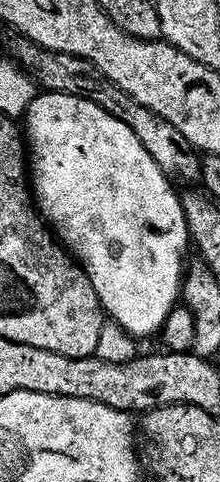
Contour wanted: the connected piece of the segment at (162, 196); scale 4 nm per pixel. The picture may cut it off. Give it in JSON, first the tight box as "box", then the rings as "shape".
{"box":[23,91,190,338],"shape":[[[49,91],[38,93],[31,100],[23,120],[24,123],[27,122],[27,128],[25,124],[25,138],[29,143],[27,157],[31,189],[40,216],[49,225],[52,233],[65,245],[66,251],[70,252],[86,270],[89,282],[93,282],[93,290],[97,290],[97,298],[101,302],[104,313],[132,338],[151,336],[154,332],[156,335],[162,329],[164,322],[167,321],[168,314],[171,313],[172,308],[176,307],[177,301],[180,299],[181,281],[185,271],[185,259],[183,260],[183,258],[190,243],[188,226],[183,217],[183,207],[179,201],[180,195],[178,191],[175,192],[174,183],[164,175],[160,167],[157,166],[157,162],[150,158],[149,152],[145,150],[145,146],[141,145],[136,134],[129,129],[129,126],[126,126],[120,119],[113,118],[107,111],[101,110],[96,103],[89,102],[83,96]]]}

